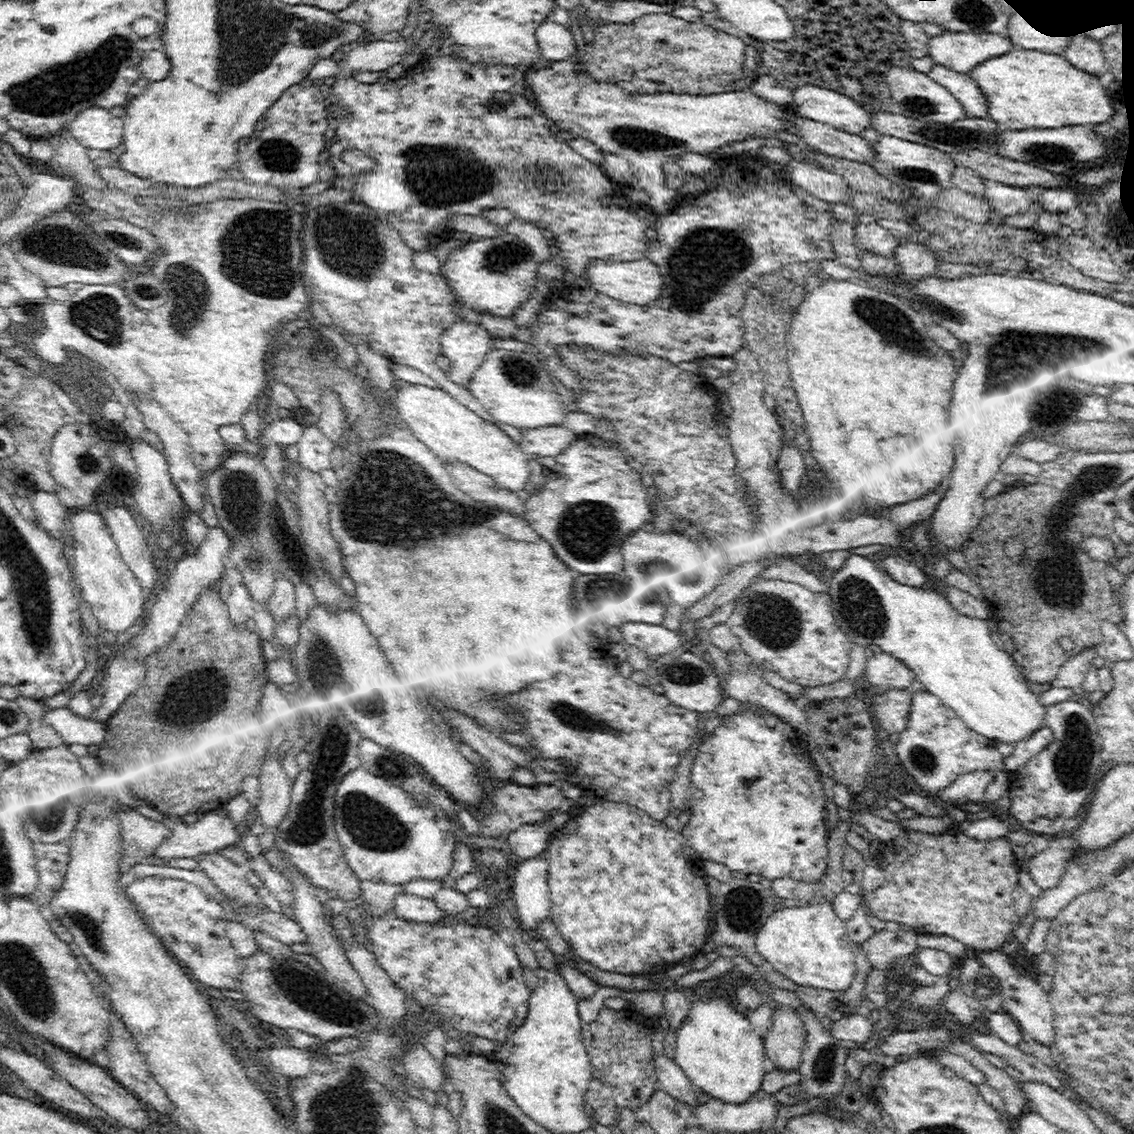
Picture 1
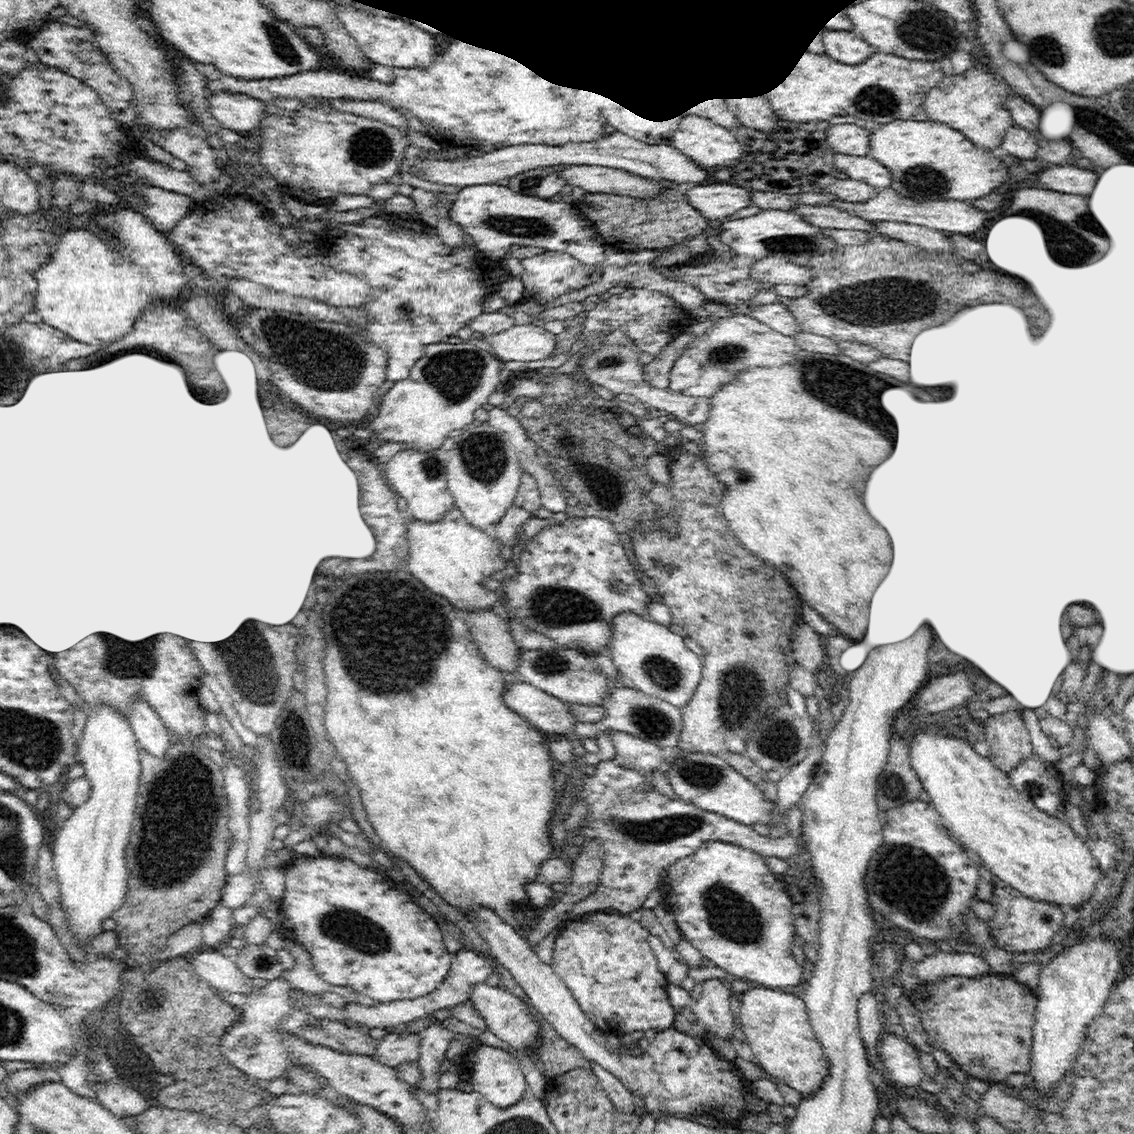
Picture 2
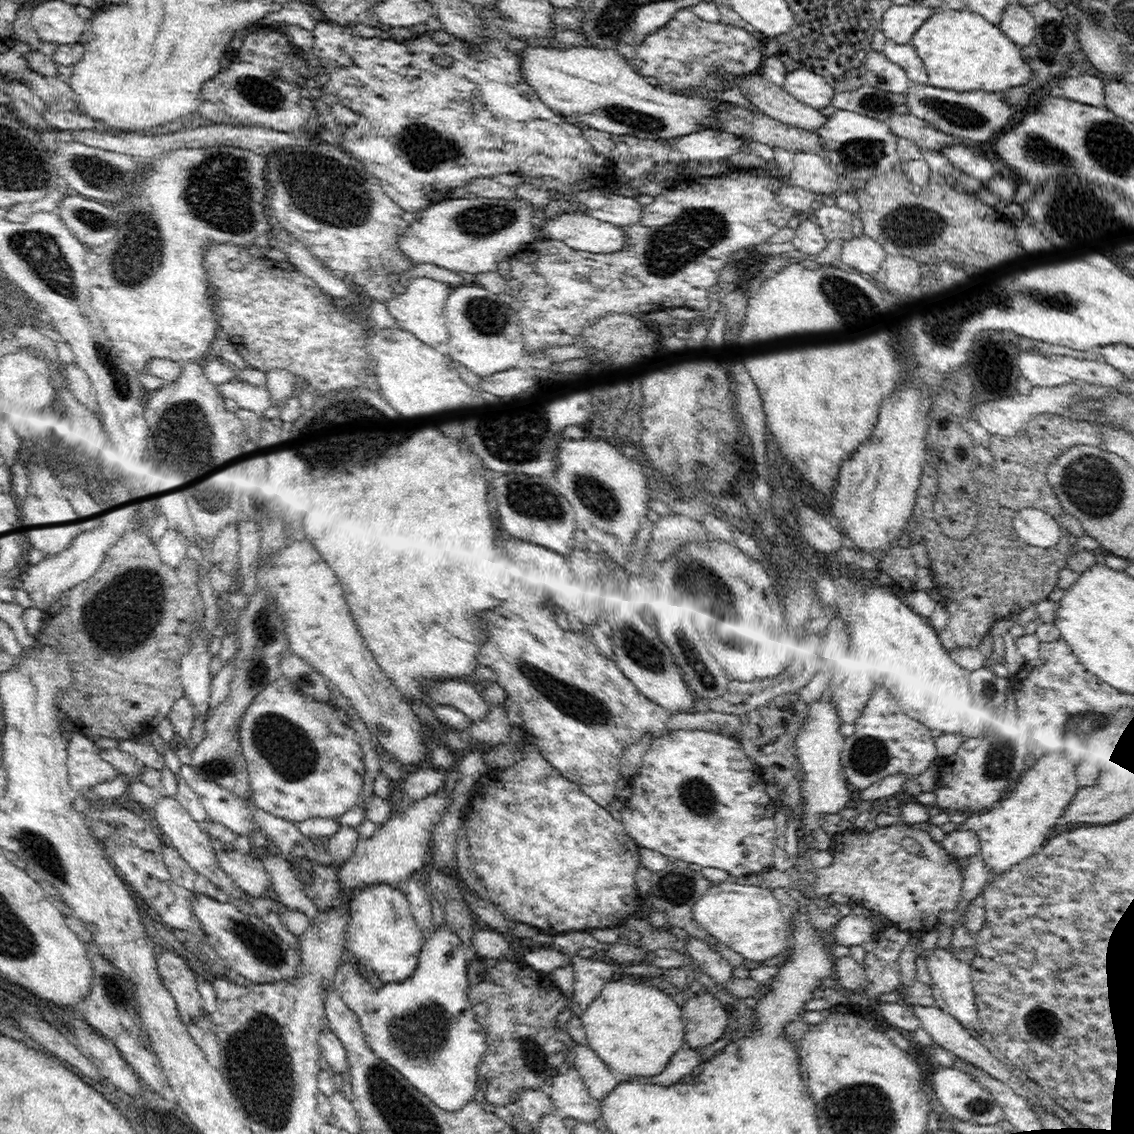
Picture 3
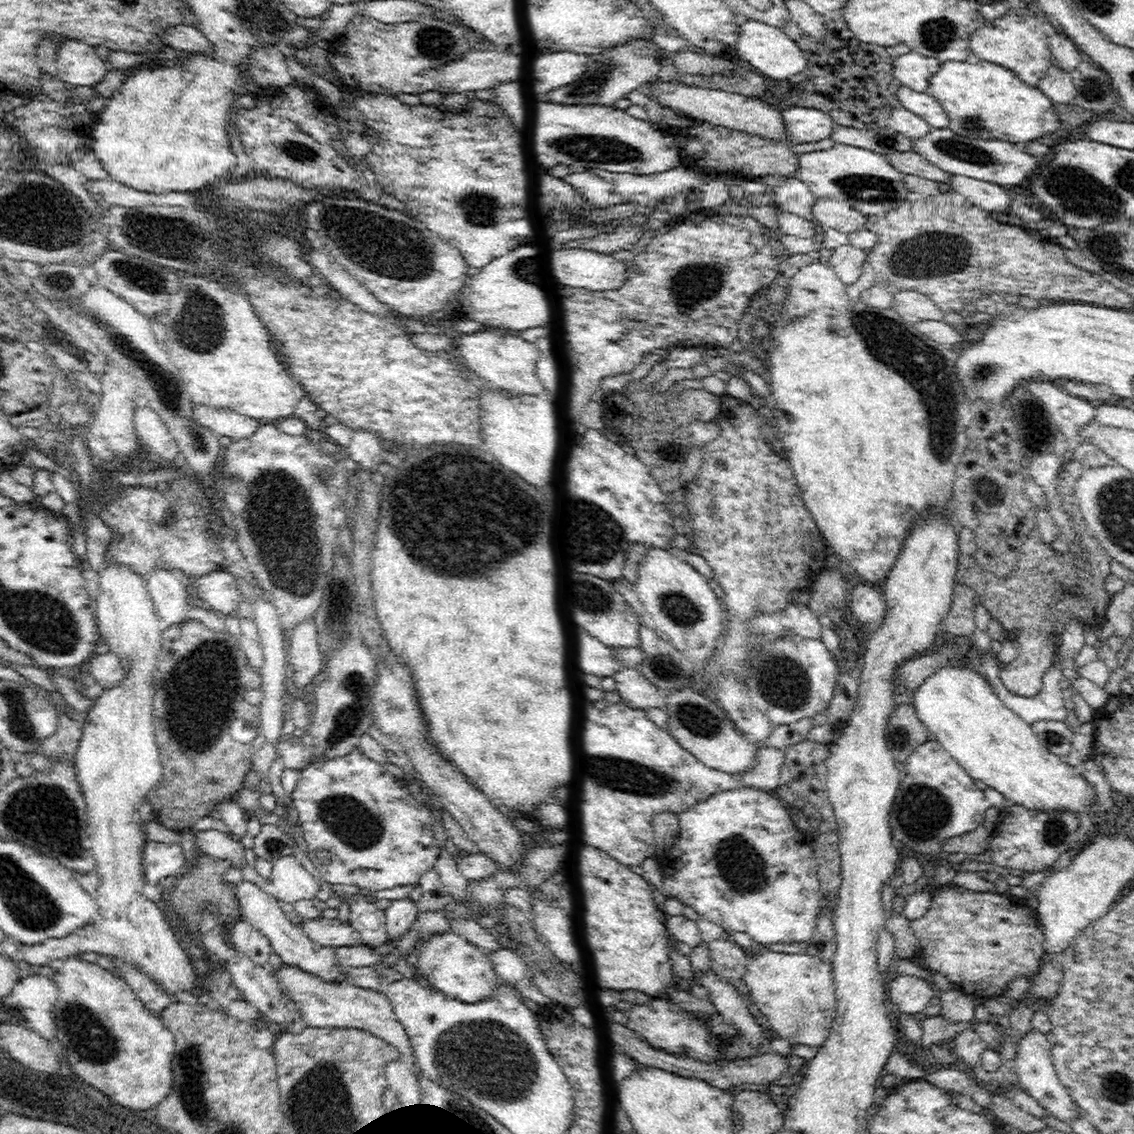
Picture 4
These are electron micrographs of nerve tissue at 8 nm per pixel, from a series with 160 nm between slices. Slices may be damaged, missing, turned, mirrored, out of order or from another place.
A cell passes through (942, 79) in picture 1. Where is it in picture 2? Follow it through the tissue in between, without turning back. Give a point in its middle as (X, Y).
(862, 168)

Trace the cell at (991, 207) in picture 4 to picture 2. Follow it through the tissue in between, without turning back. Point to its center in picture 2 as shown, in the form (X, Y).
(915, 235)

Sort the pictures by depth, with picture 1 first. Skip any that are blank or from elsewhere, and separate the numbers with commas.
1, 3, 4, 2

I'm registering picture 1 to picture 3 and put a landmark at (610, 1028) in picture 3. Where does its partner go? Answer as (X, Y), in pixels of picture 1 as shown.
(704, 1068)

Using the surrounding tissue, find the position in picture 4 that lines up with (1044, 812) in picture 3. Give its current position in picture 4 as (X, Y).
(1106, 866)

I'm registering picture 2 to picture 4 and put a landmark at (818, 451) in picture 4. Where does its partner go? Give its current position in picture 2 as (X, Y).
(761, 478)

